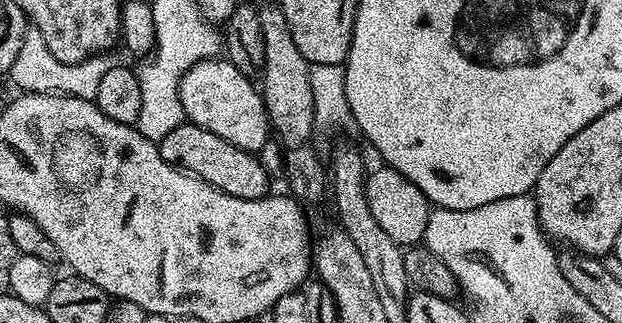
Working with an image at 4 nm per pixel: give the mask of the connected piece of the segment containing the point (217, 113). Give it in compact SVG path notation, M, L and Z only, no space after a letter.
M208 57L205 61L194 63L194 67L190 67L190 71L186 71L186 75L182 75L180 80L180 98L184 116L191 124L218 135L218 139L226 139L226 143L234 143L234 147L242 147L242 151L247 153L259 154L263 146L270 141L270 122L264 106L264 94L252 84L253 78L238 71L230 60Z

